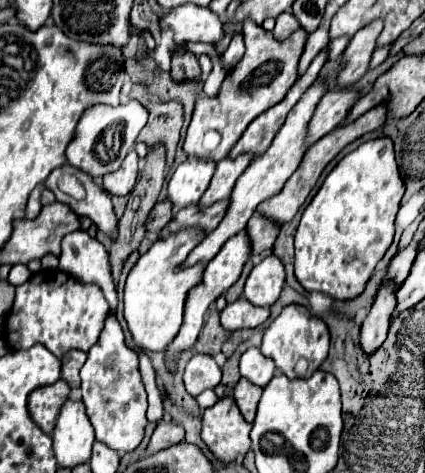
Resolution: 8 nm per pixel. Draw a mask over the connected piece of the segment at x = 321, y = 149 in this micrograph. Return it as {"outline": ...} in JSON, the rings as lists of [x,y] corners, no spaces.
{"outline":[[[384,101],[382,105],[370,109],[370,111],[364,113],[362,117],[358,117],[356,121],[352,121],[352,123],[348,123],[348,125],[342,125],[342,127],[334,129],[332,133],[324,135],[320,141],[316,141],[316,143],[308,149],[308,153],[304,155],[304,161],[298,165],[298,169],[296,169],[296,171],[290,175],[290,179],[284,183],[282,191],[276,193],[274,197],[270,197],[268,201],[264,201],[264,203],[258,205],[258,213],[266,215],[266,217],[270,217],[270,219],[276,219],[278,223],[286,223],[286,221],[290,221],[290,219],[298,213],[300,205],[306,201],[306,197],[310,195],[310,191],[316,187],[316,181],[320,179],[320,175],[322,175],[322,171],[326,169],[326,165],[328,165],[328,163],[330,163],[330,161],[332,161],[332,159],[334,159],[334,157],[336,157],[348,143],[356,141],[356,139],[362,137],[364,133],[382,129],[382,127],[386,125],[386,113],[388,113],[388,109],[386,109],[386,101]]]}

